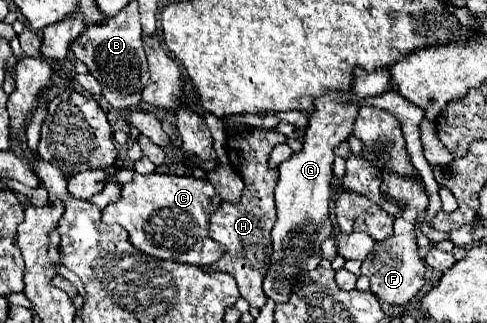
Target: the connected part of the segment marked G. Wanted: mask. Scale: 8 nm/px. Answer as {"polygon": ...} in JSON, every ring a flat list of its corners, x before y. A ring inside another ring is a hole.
{"polygon":[[380,69,374,73,356,71,356,83,352,83,352,91,348,95,326,95,324,99,320,99,320,103,316,103,316,111,310,115,310,123,304,133,302,149,298,153,292,153,288,161,278,165,280,171,280,181,276,185,278,219,272,229,274,253,270,257,270,269,264,279,264,293,276,303,286,303,294,281,302,273,316,269,316,265,322,259,320,245,328,235,332,235,334,229,330,219,330,195,332,195,330,181,332,181,332,163,334,163,332,149,352,133,352,119,356,117,358,111,358,107,352,103,362,97,380,95,388,89,390,89,388,69]]}

